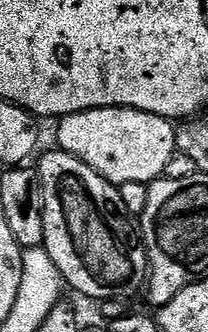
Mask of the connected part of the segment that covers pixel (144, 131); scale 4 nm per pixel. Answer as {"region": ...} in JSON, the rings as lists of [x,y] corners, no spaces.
{"region":[[[89,109],[85,113],[72,113],[56,122],[57,141],[64,152],[70,153],[81,161],[86,161],[95,172],[103,175],[115,186],[123,183],[152,183],[164,174],[167,163],[177,148],[177,129],[167,117],[151,115],[138,109]]]}

